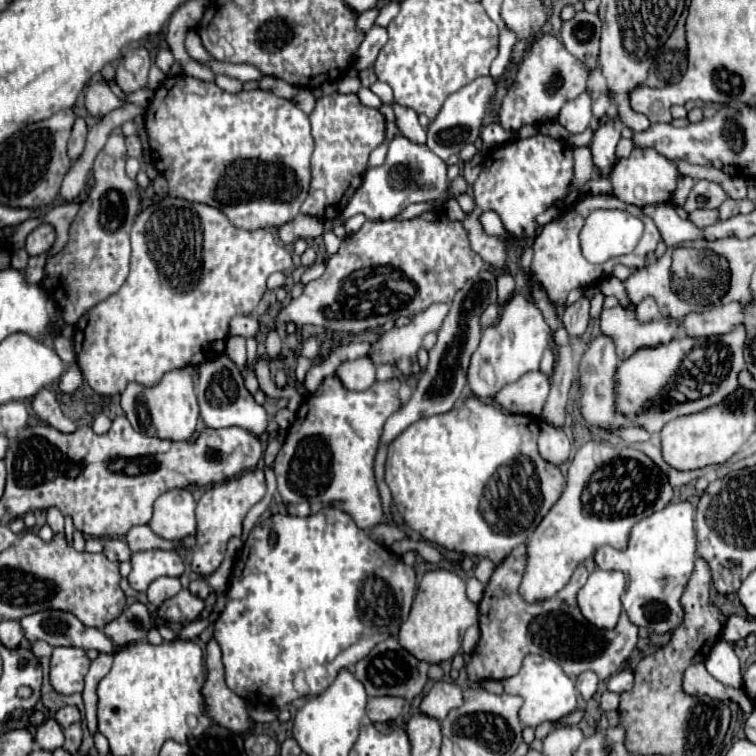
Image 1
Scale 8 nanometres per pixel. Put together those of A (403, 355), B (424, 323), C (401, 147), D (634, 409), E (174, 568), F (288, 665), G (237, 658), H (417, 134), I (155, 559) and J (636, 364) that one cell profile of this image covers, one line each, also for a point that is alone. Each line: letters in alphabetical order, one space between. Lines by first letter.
A B
C
D J
E I
F G
H

